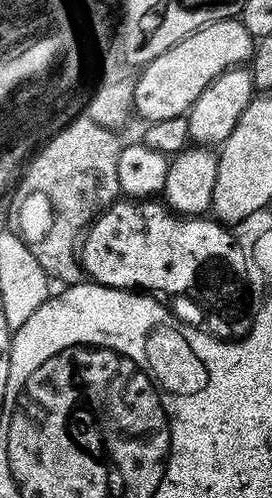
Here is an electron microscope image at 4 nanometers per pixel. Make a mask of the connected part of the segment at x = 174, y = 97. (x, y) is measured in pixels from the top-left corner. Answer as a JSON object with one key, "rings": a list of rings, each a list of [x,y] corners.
{"rings":[[[238,18],[215,21],[191,32],[182,38],[182,42],[170,46],[165,53],[158,54],[158,58],[147,61],[139,69],[133,90],[135,115],[140,115],[144,122],[184,116],[194,106],[202,90],[206,90],[206,86],[218,78],[218,74],[247,65],[253,51],[254,37]]]}

